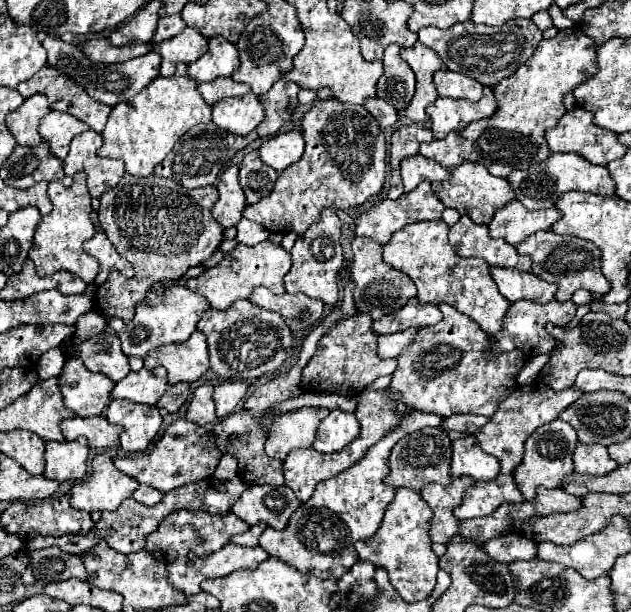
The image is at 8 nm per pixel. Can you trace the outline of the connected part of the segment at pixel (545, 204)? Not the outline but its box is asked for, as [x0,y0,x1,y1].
[507,153,615,211]

